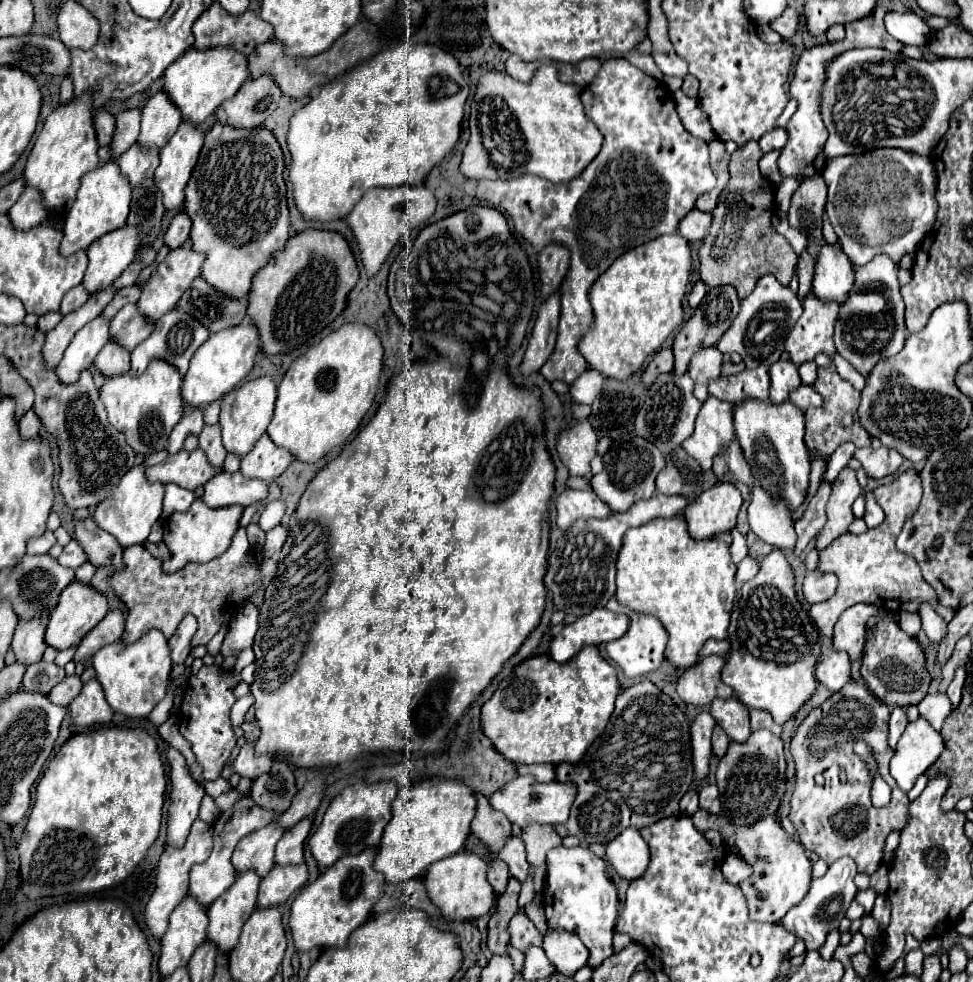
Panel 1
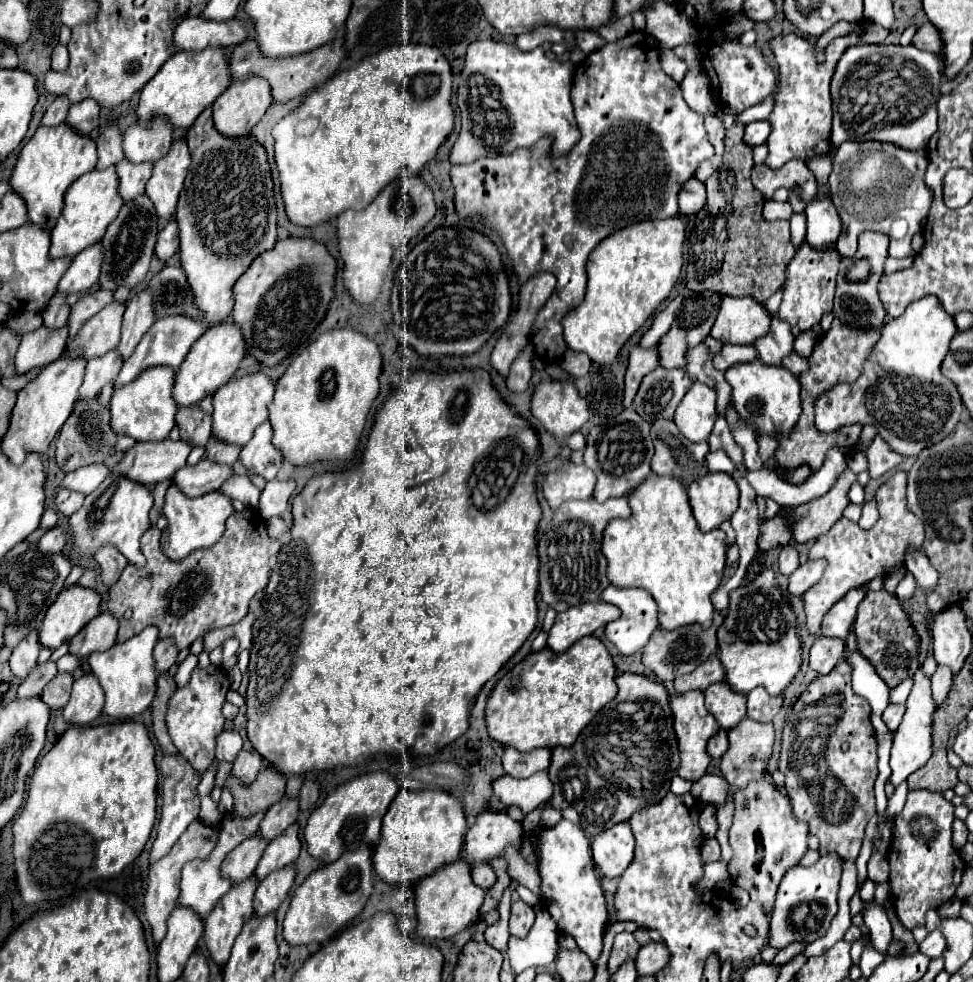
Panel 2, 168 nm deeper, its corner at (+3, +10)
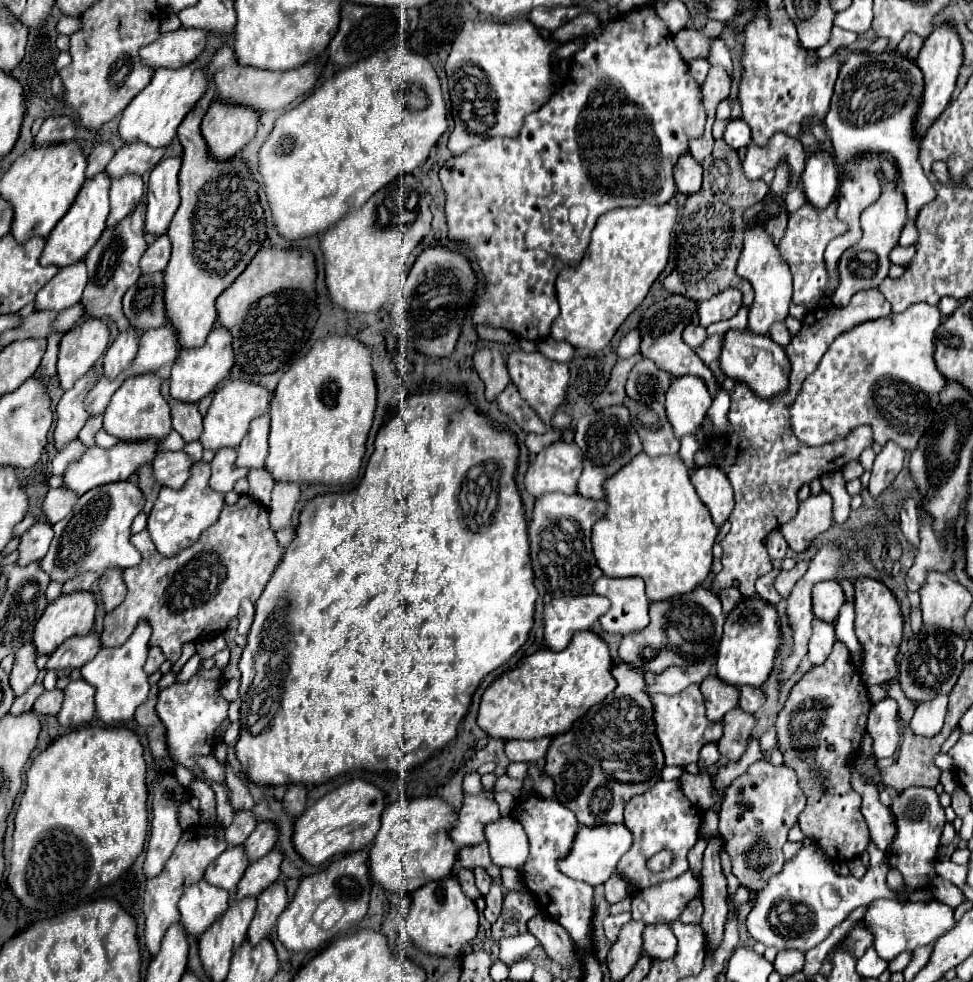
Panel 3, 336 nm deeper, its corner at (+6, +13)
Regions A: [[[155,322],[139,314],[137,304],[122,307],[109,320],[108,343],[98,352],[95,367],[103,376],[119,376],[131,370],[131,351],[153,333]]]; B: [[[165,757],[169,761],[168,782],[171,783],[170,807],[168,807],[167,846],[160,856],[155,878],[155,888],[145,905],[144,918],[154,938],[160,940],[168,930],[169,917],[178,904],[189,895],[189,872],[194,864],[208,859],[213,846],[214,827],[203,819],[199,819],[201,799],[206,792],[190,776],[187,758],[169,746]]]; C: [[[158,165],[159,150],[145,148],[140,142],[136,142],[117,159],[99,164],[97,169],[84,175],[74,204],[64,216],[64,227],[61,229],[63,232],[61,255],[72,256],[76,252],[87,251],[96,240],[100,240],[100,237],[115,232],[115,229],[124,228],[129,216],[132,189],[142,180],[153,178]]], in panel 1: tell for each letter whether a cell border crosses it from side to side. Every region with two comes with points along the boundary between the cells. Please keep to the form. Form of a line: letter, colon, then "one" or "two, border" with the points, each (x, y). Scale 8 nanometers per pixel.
A: two, border (110, 338), (112, 337), (130, 352)
B: two, border (198, 818), (191, 825), (187, 837), (181, 846), (167, 845)
C: two, border (115, 160), (114, 162), (119, 170), (133, 187)

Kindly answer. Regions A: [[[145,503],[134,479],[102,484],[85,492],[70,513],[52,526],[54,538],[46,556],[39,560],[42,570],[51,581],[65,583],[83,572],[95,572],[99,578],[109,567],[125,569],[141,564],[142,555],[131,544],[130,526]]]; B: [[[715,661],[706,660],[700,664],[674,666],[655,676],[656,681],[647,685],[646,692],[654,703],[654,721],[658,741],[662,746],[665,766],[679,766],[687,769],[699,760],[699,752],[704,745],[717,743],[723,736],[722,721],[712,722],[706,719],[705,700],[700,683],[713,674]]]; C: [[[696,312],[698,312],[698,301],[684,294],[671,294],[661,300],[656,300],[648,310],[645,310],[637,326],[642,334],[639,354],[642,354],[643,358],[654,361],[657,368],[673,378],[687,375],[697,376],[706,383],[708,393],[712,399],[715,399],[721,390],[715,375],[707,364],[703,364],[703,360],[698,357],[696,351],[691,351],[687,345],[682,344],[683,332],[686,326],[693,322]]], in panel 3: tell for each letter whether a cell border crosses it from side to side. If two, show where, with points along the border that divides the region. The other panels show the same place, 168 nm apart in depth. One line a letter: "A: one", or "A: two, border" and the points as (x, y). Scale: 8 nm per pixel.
A: one
B: two, border (698, 685), (692, 683), (674, 694), (657, 692), (651, 695)
C: one

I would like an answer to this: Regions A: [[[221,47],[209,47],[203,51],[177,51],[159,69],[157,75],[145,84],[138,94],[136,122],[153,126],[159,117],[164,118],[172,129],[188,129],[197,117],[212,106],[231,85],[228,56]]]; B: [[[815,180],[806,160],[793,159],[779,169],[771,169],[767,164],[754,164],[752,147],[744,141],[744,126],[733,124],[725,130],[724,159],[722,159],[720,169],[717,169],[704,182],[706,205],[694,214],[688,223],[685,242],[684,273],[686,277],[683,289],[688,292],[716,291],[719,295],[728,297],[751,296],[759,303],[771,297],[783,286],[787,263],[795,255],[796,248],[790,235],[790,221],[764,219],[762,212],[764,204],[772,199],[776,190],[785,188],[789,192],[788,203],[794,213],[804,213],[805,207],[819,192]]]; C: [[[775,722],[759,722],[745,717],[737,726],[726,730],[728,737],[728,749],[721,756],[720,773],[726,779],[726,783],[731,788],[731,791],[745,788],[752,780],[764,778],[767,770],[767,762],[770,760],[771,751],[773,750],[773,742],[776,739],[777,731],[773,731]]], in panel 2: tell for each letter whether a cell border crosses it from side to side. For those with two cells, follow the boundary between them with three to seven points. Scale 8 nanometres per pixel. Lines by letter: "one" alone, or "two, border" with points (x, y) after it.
A: one
B: two, border (754, 164), (751, 169), (751, 183), (766, 200)
C: one

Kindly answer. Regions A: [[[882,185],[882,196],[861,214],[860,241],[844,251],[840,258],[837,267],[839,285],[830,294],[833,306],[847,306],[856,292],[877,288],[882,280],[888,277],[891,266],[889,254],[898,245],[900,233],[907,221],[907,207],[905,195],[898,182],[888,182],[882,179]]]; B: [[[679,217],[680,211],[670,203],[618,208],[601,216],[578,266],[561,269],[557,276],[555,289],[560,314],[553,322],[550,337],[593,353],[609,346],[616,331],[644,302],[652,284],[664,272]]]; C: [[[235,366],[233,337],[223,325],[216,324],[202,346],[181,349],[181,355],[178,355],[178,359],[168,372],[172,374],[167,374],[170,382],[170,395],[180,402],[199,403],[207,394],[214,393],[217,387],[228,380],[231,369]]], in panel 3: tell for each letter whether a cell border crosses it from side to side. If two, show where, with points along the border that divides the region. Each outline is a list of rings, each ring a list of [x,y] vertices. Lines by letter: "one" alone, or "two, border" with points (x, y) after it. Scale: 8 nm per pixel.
A: one
B: one
C: one

